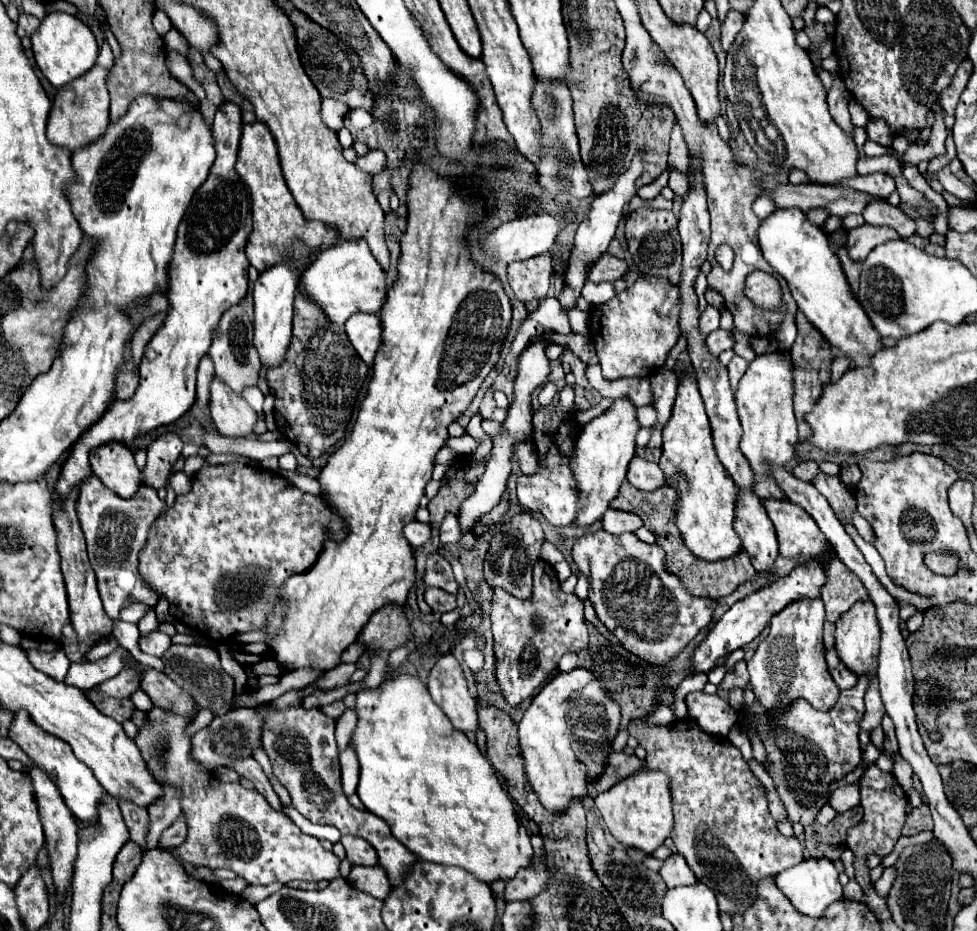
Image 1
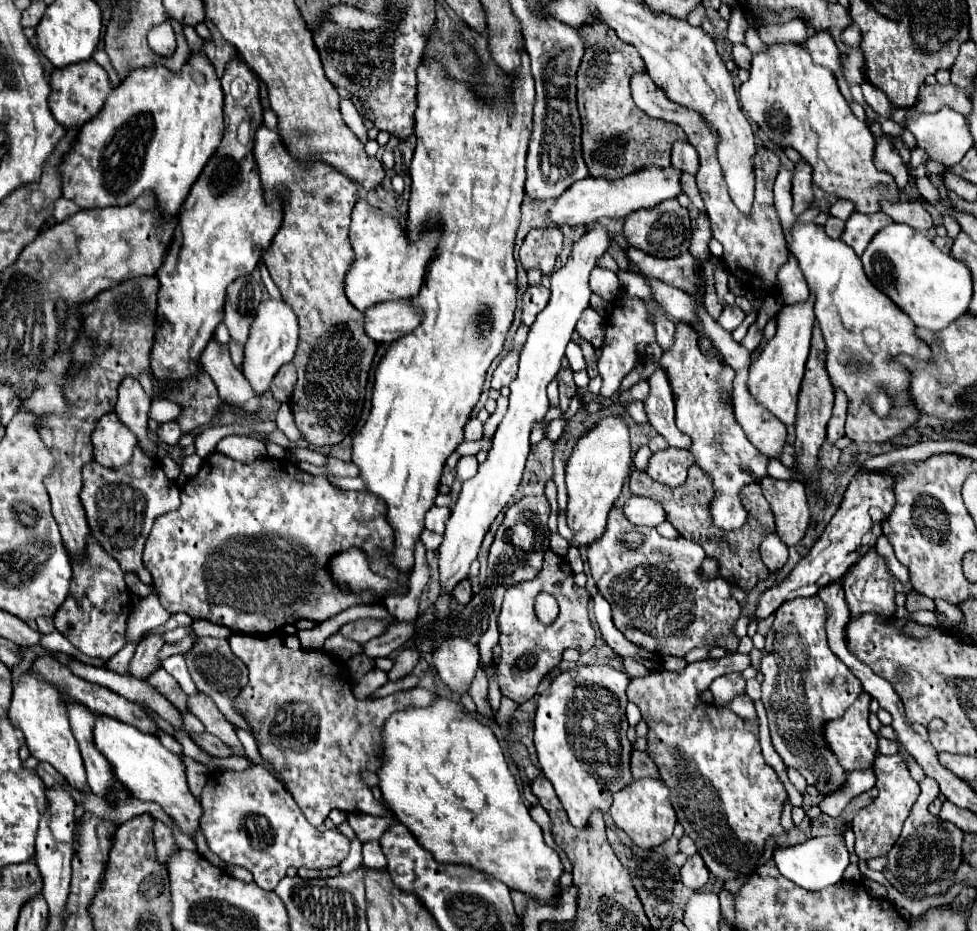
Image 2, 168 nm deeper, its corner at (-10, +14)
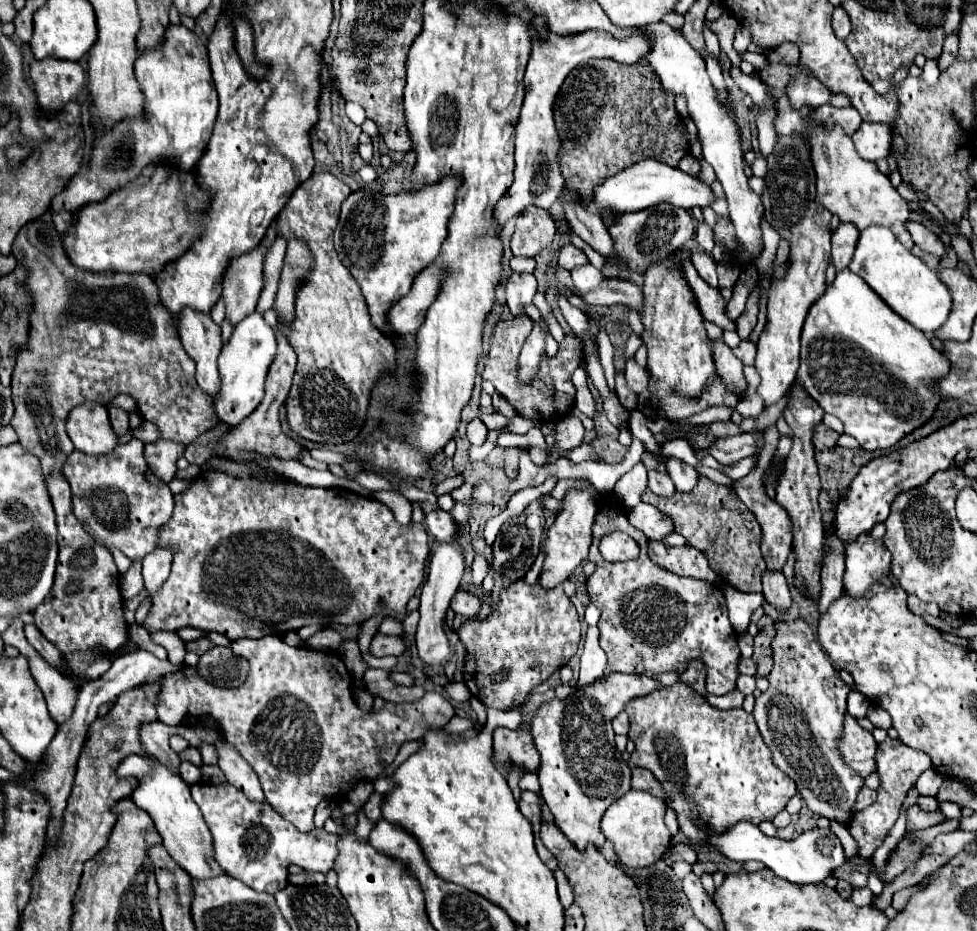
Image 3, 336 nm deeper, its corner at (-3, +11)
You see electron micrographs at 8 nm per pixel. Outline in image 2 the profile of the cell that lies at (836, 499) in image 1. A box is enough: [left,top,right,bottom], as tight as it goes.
[820,440,840,470]

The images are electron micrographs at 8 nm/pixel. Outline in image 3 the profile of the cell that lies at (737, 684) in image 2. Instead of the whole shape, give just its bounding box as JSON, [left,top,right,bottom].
[587,505,739,695]

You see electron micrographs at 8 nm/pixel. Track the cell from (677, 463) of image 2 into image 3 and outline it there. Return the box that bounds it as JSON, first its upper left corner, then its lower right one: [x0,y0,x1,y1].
[649,469,675,497]

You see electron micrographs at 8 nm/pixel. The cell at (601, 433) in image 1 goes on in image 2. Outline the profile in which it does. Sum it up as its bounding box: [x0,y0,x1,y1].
[566,416,632,548]

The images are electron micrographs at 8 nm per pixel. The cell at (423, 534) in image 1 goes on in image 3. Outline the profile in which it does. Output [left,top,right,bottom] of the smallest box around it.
[425,509,455,541]

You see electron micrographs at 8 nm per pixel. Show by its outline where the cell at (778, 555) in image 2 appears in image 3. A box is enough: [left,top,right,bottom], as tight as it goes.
[761,569,791,609]

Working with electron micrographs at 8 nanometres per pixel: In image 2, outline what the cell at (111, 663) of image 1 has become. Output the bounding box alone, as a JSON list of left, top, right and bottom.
[128,588,170,642]

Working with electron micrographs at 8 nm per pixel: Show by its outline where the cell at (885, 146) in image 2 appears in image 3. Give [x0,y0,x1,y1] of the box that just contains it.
[853,123,893,161]

